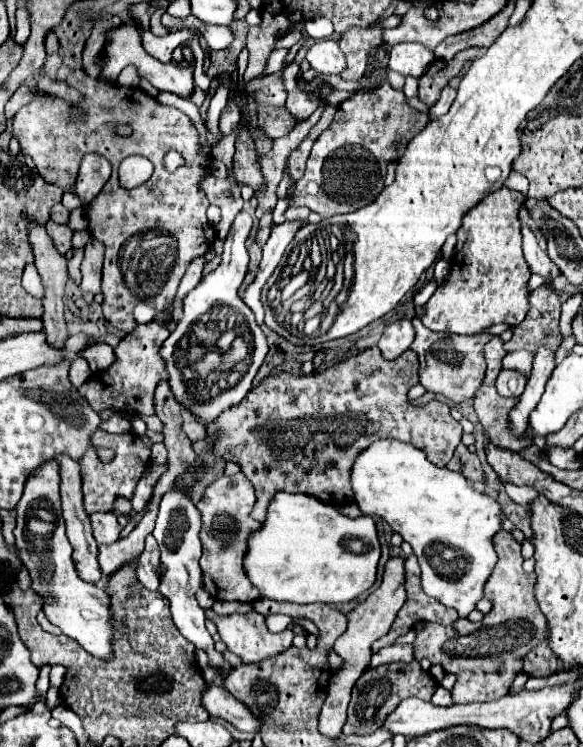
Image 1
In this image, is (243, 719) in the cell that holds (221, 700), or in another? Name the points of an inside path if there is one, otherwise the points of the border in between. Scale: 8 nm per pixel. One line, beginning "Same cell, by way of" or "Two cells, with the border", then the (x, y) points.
Same cell, by way of (235, 710)

